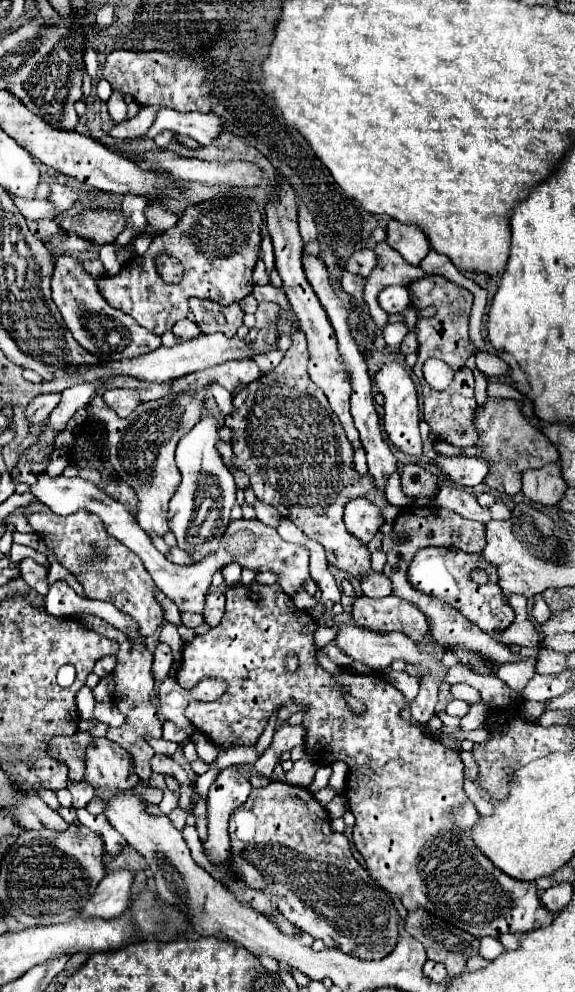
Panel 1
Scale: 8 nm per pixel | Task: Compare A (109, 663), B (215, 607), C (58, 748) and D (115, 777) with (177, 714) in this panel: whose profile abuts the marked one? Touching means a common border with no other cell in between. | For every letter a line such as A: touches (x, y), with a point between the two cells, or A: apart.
A: apart
B: apart
C: apart
D: apart

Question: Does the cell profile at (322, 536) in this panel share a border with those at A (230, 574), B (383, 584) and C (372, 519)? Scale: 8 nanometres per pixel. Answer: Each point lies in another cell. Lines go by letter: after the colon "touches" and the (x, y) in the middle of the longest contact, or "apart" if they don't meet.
A: apart
B: touches (364, 573)
C: touches (347, 527)

